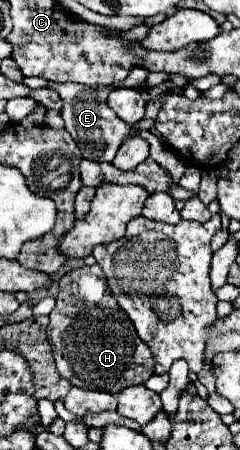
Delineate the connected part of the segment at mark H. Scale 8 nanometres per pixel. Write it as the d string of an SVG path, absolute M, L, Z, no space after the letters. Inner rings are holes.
M85 265L81 269L69 271L59 279L59 293L57 293L57 305L51 311L51 323L47 327L47 337L53 347L55 365L61 377L69 379L75 387L89 389L89 391L107 391L107 393L119 393L125 387L141 385L145 383L155 371L155 357L151 355L149 347L141 341L137 335L133 323L129 321L127 313L117 305L113 299L105 275L99 265Z

